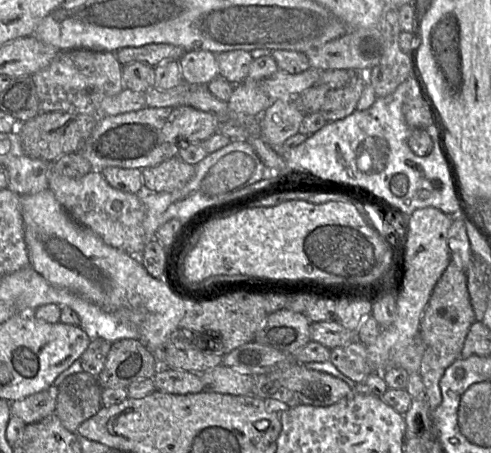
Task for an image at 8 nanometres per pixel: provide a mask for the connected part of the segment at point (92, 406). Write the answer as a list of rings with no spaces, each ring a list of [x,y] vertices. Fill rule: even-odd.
[[[85,371],[68,376],[58,390],[54,413],[72,433],[77,433],[79,425],[97,414],[103,406],[103,389],[98,377]]]

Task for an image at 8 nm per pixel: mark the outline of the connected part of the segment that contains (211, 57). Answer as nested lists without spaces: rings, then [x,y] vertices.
[[[208,50],[186,52],[179,65],[184,82],[190,85],[207,85],[219,76],[216,54]]]

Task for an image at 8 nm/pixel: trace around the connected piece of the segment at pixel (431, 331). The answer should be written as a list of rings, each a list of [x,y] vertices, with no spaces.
[[[451,260],[433,289],[422,314],[419,328],[419,336],[424,344],[419,372],[425,387],[430,416],[431,411],[434,411],[442,402],[440,379],[445,370],[460,357],[466,335],[475,321],[475,314],[467,290],[465,271]]]

